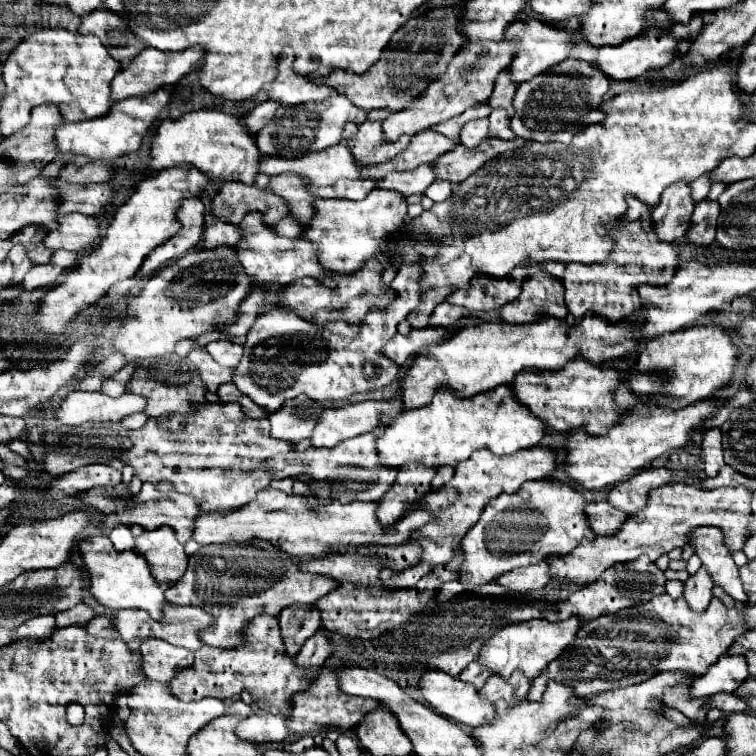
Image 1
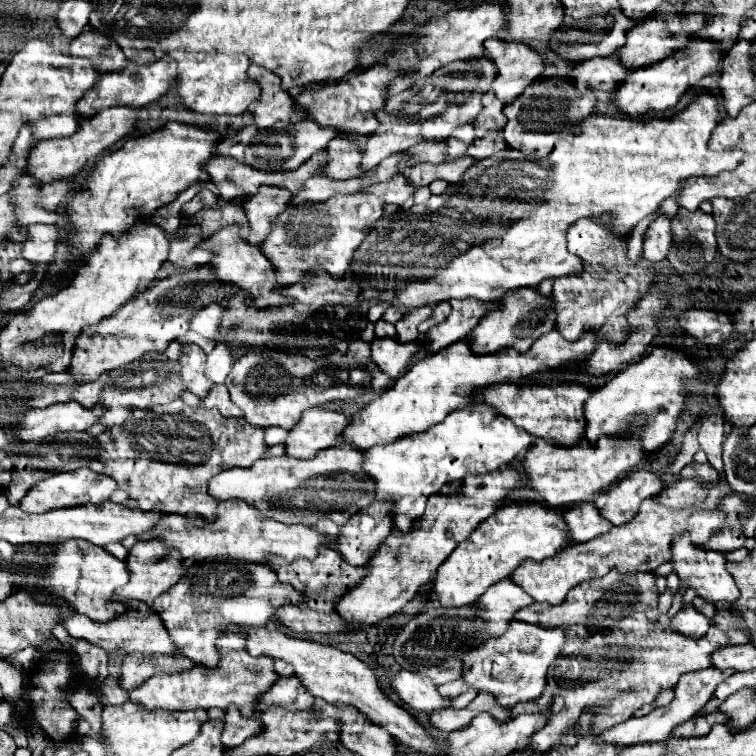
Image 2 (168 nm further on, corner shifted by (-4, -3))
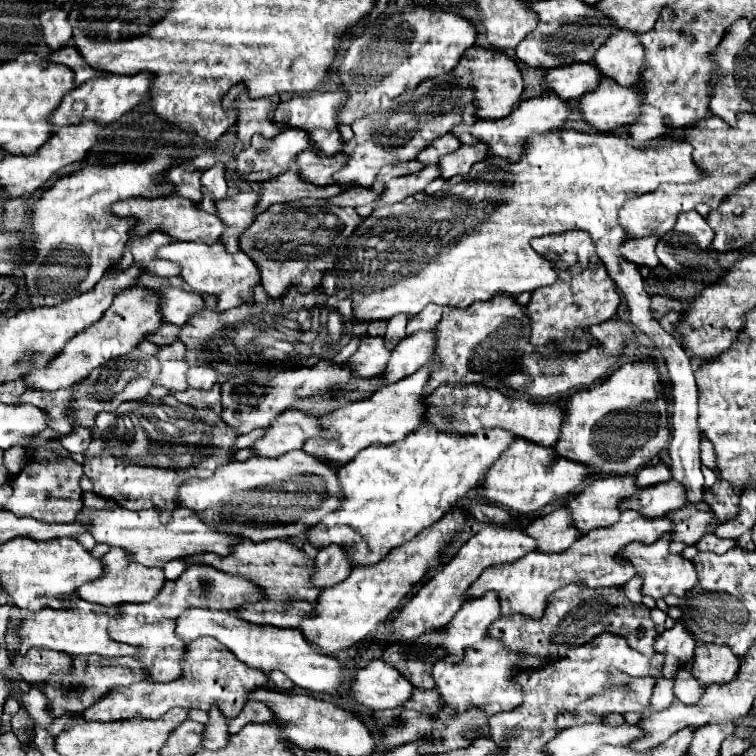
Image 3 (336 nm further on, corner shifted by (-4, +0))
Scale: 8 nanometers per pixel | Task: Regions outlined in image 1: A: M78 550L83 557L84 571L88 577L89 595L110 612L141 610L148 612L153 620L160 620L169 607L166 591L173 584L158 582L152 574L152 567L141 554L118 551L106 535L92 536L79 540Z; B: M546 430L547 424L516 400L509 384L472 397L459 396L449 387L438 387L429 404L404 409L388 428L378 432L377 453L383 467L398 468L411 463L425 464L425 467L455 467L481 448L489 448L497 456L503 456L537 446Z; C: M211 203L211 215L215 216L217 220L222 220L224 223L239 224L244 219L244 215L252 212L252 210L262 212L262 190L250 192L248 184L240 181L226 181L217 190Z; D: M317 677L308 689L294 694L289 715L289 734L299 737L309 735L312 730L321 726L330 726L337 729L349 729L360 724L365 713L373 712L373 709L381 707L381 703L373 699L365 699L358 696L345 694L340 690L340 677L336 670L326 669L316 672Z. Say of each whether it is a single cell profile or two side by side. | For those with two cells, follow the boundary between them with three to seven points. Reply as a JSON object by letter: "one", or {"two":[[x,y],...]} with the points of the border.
{"A":"one","B":"one","C":"one","D":"one"}

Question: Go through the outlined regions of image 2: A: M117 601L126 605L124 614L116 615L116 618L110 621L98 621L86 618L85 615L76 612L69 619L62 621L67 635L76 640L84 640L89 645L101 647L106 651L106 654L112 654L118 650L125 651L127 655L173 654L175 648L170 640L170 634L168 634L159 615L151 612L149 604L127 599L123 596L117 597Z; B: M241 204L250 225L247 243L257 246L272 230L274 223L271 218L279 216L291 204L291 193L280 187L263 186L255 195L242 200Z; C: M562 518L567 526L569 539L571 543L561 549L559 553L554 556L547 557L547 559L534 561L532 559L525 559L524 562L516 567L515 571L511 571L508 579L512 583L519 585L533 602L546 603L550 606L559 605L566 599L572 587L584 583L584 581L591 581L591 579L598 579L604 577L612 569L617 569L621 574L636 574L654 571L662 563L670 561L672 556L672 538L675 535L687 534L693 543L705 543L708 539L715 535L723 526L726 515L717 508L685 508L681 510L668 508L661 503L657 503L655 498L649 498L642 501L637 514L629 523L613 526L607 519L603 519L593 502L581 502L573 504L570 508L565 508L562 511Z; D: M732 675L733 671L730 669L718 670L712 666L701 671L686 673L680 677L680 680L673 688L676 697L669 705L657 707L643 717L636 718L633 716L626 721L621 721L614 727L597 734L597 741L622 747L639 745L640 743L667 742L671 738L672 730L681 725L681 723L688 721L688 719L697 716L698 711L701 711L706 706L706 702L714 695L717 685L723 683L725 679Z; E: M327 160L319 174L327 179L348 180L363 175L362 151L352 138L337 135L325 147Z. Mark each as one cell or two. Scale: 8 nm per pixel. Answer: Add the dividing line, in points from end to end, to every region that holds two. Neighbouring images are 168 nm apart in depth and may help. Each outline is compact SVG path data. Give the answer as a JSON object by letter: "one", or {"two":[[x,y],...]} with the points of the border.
{"A":"one","B":"one","C":{"two":[[612,525],[606,532],[587,541],[571,541]]},"D":"one","E":"one"}

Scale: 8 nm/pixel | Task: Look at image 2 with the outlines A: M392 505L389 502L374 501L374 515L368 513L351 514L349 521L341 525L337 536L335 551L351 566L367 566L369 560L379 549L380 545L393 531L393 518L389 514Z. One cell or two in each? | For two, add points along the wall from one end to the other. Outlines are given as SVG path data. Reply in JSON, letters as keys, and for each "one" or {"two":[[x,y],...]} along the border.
{"A":"one"}

